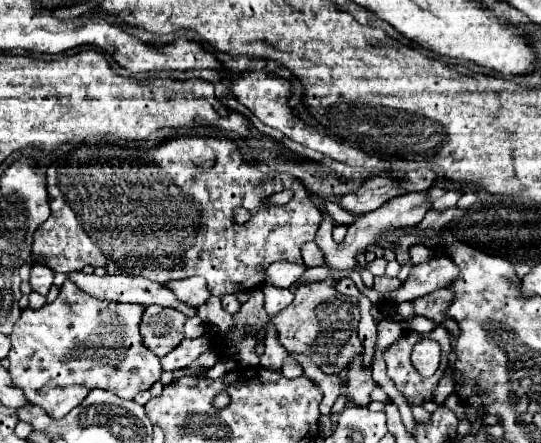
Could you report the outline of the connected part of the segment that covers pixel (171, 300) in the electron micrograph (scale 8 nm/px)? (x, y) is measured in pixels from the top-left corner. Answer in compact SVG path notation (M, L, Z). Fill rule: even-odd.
M82 271L70 273L70 279L82 287L86 293L108 299L108 301L124 301L124 303L140 303L140 305L160 305L160 307L172 307L186 317L194 317L196 309L176 299L176 295L164 285L156 283L144 277L128 277L128 275L104 275L96 277L84 275Z

